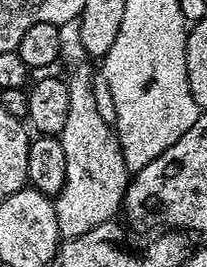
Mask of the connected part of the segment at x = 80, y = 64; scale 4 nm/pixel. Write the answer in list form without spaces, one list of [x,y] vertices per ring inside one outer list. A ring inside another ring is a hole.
[[[80,20],[69,21],[58,26],[60,31],[60,61],[46,68],[29,70],[29,80],[40,82],[47,76],[62,77],[66,64],[65,83],[68,86],[68,123],[61,133],[66,158],[66,181],[54,199],[59,231],[69,239],[87,234],[88,231],[113,220],[123,208],[130,172],[124,163],[118,135],[111,122],[101,117],[93,95],[93,81],[96,76],[86,56],[84,39],[80,39]],[[70,76],[70,77],[69,77]],[[118,211],[118,214],[116,214]]]

